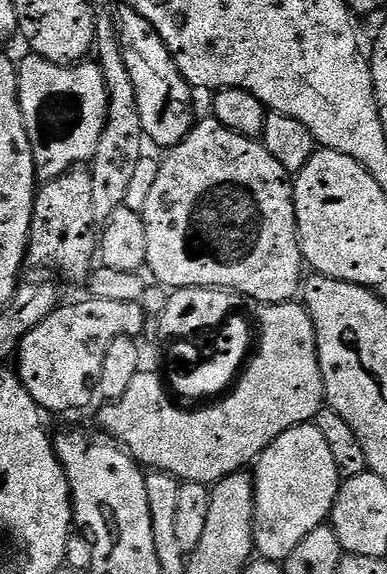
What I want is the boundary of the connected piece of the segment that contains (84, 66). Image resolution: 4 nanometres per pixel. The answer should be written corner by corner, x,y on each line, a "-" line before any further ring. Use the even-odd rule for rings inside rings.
27,55
17,68
19,106
38,176
52,181
80,163
90,162
107,122
107,84
102,67
91,59
58,65
44,57

